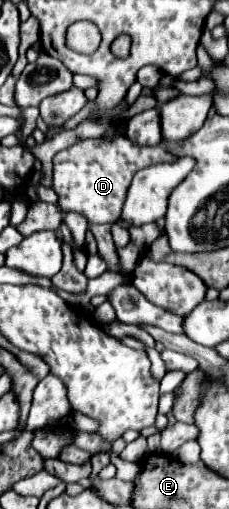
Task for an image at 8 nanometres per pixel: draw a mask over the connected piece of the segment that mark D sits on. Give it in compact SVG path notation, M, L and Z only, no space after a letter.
M123 135L107 139L107 143L103 143L103 139L85 139L53 157L53 191L59 195L63 213L81 213L89 225L115 223L133 175L143 167L173 161L177 161L177 157L165 147L135 147Z

